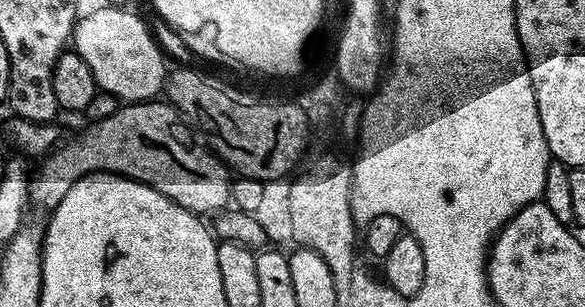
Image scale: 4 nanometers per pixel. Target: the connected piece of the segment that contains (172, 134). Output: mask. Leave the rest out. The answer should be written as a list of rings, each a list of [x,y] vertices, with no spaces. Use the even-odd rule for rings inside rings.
[[[167,101],[121,105],[108,118],[93,122],[87,128],[89,130],[82,131],[77,138],[57,145],[37,165],[41,165],[37,170],[35,167],[28,183],[31,209],[55,210],[62,196],[87,174],[120,174],[133,178],[197,216],[215,215],[231,203],[233,179],[228,167],[198,140],[184,115]]]

